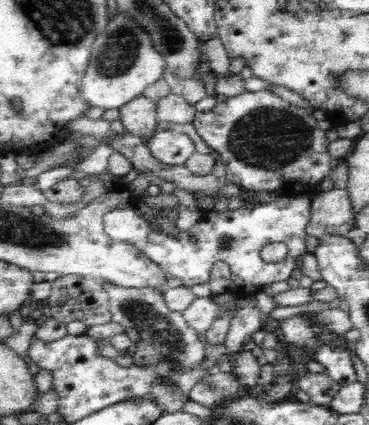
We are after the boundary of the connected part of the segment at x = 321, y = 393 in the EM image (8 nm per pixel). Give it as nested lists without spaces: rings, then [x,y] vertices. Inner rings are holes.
[[[306,372],[298,378],[298,390],[307,392],[310,397],[310,402],[329,406],[332,398],[338,394],[341,384],[332,380],[328,372],[314,373]]]

